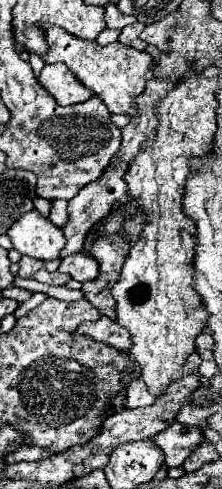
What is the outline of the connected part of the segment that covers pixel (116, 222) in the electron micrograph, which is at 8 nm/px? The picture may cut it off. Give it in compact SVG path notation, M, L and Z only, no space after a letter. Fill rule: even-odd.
M126 201L126 205L118 203L118 207L112 209L112 213L108 217L102 217L100 221L102 225L102 233L98 233L98 241L94 241L94 249L90 249L92 257L100 263L100 273L94 281L88 281L82 285L82 291L86 295L86 299L102 313L108 317L116 317L116 301L112 297L112 287L118 283L124 259L132 247L134 241L138 241L138 233L142 231L142 225L146 225L146 213L138 209L138 205L134 205L134 201Z

